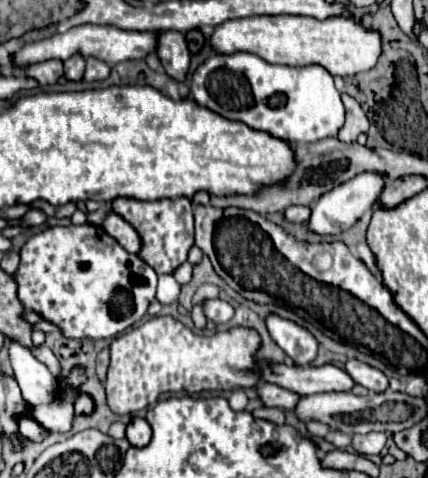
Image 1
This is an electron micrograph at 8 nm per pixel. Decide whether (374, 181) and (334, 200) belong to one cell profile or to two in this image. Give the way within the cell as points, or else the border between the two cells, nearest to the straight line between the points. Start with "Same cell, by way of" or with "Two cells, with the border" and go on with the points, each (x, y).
Same cell, by way of (337, 198)

